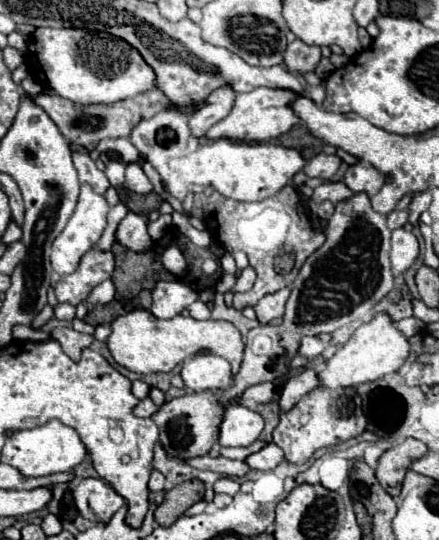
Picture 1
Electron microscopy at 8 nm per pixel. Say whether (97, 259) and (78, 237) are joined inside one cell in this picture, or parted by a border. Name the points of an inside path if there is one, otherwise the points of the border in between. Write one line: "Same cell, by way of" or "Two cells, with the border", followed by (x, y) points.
Two cells, with the border (61, 276), (72, 274), (78, 268), (81, 258), (89, 250), (91, 250), (93, 246), (97, 245)

